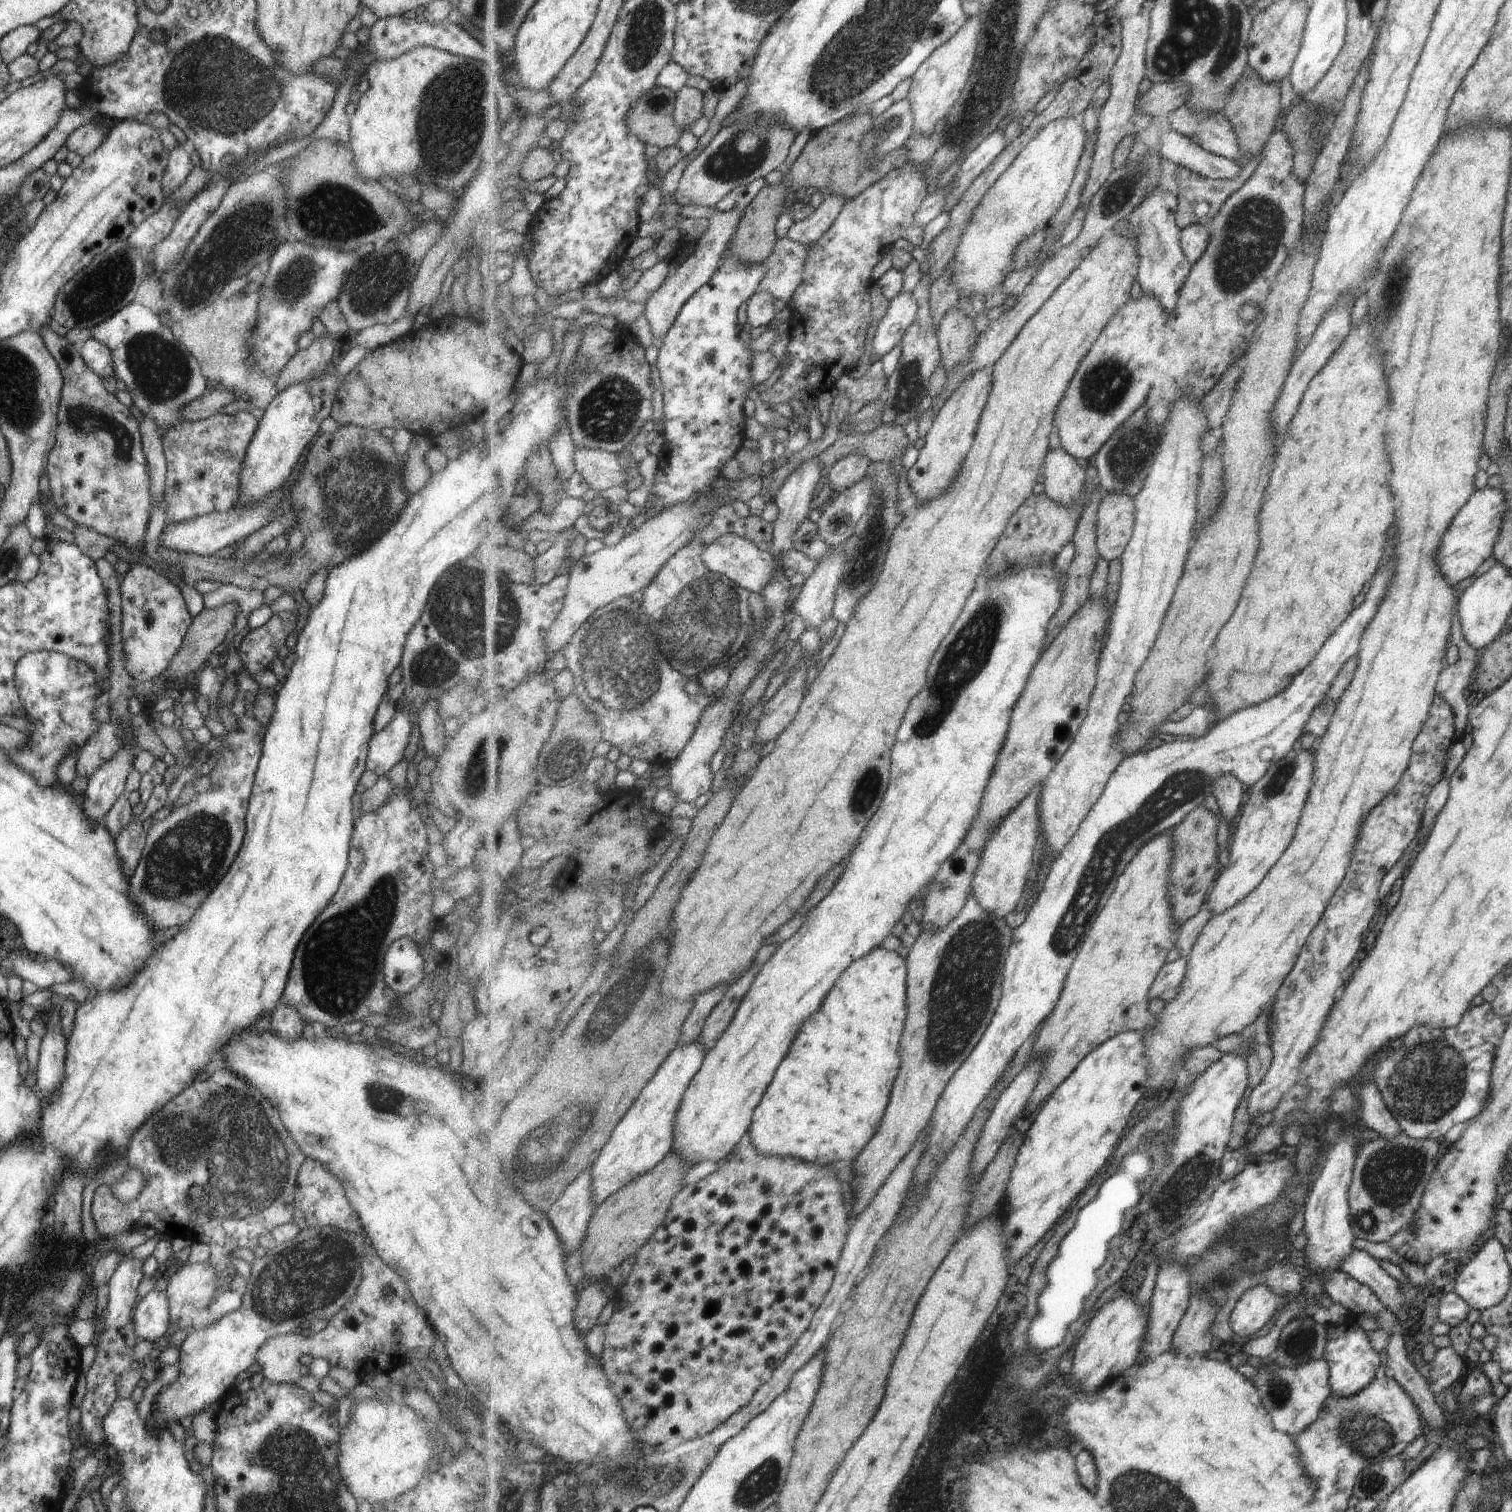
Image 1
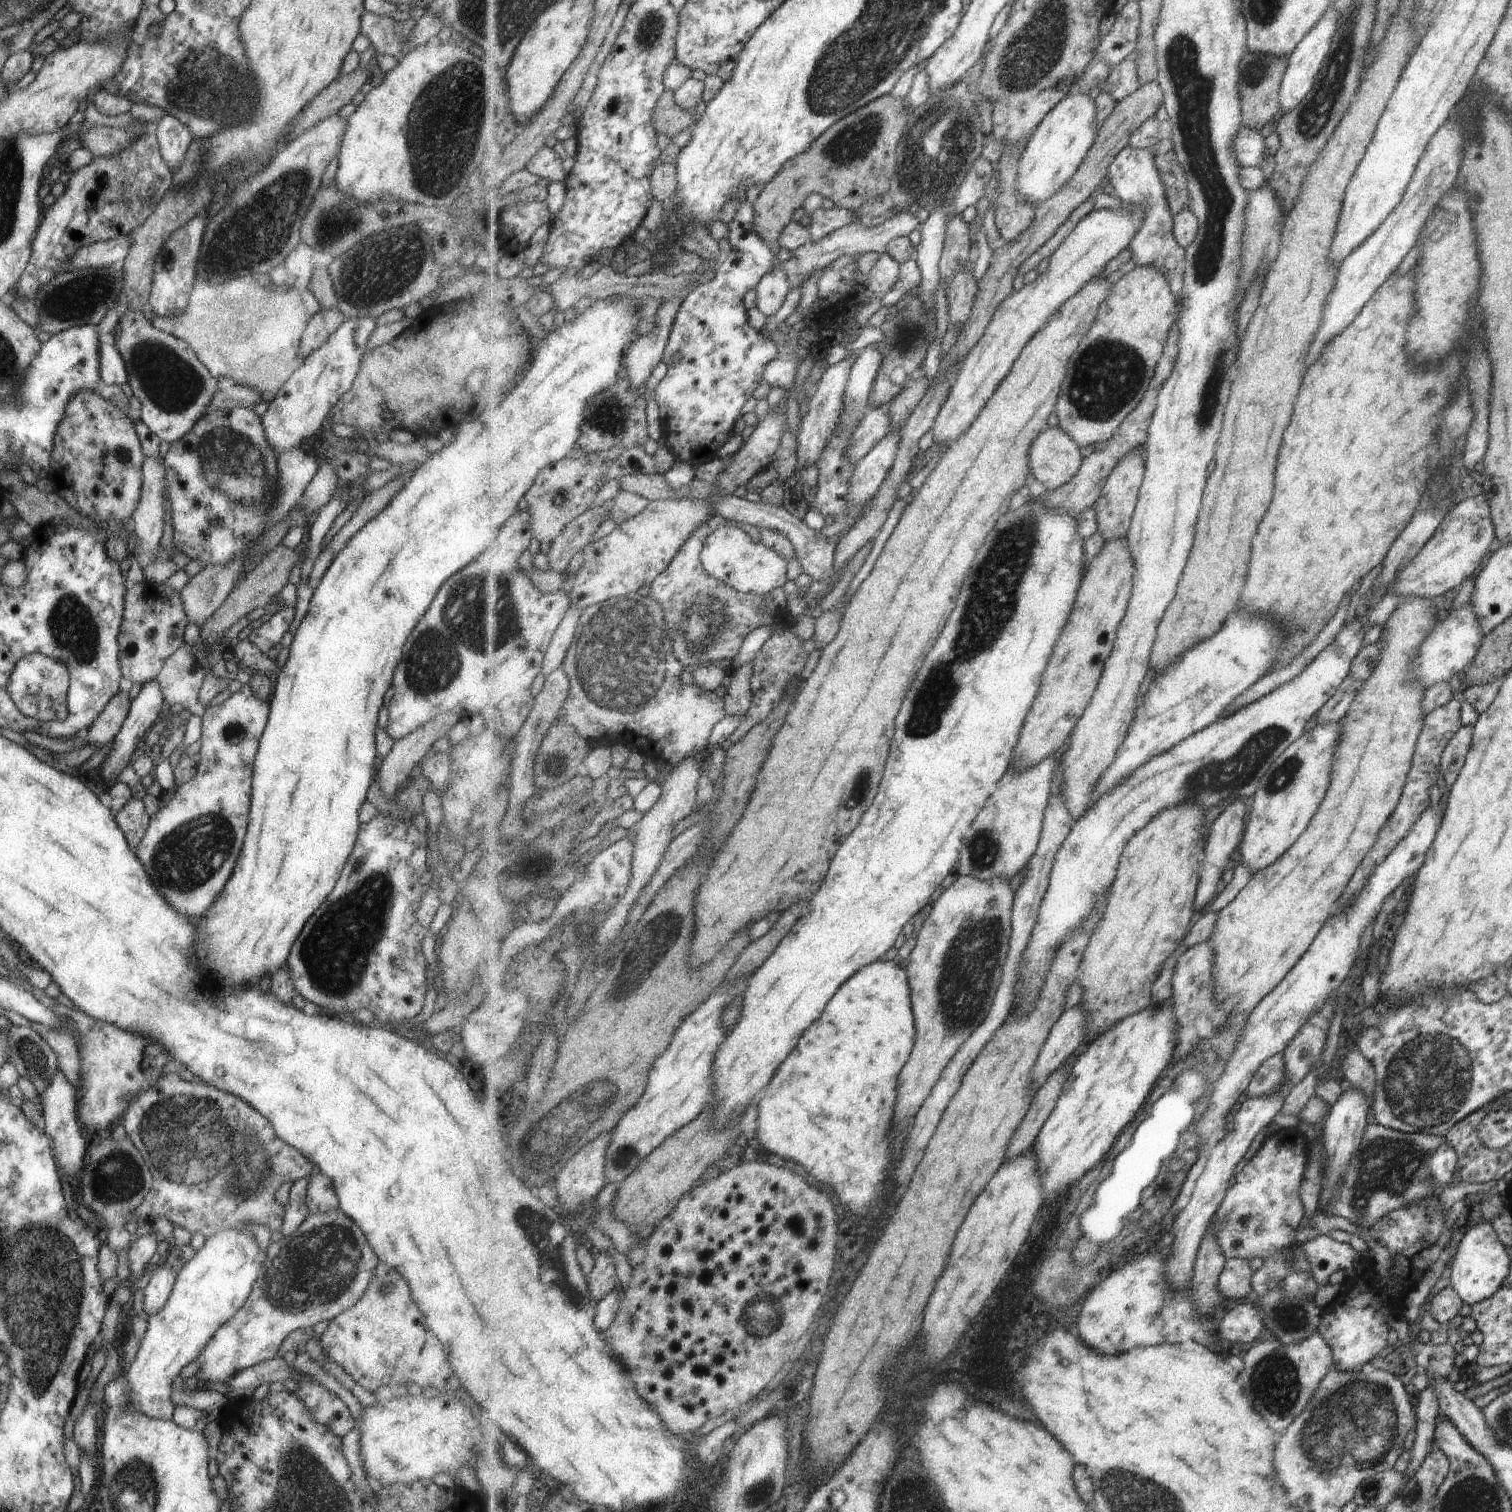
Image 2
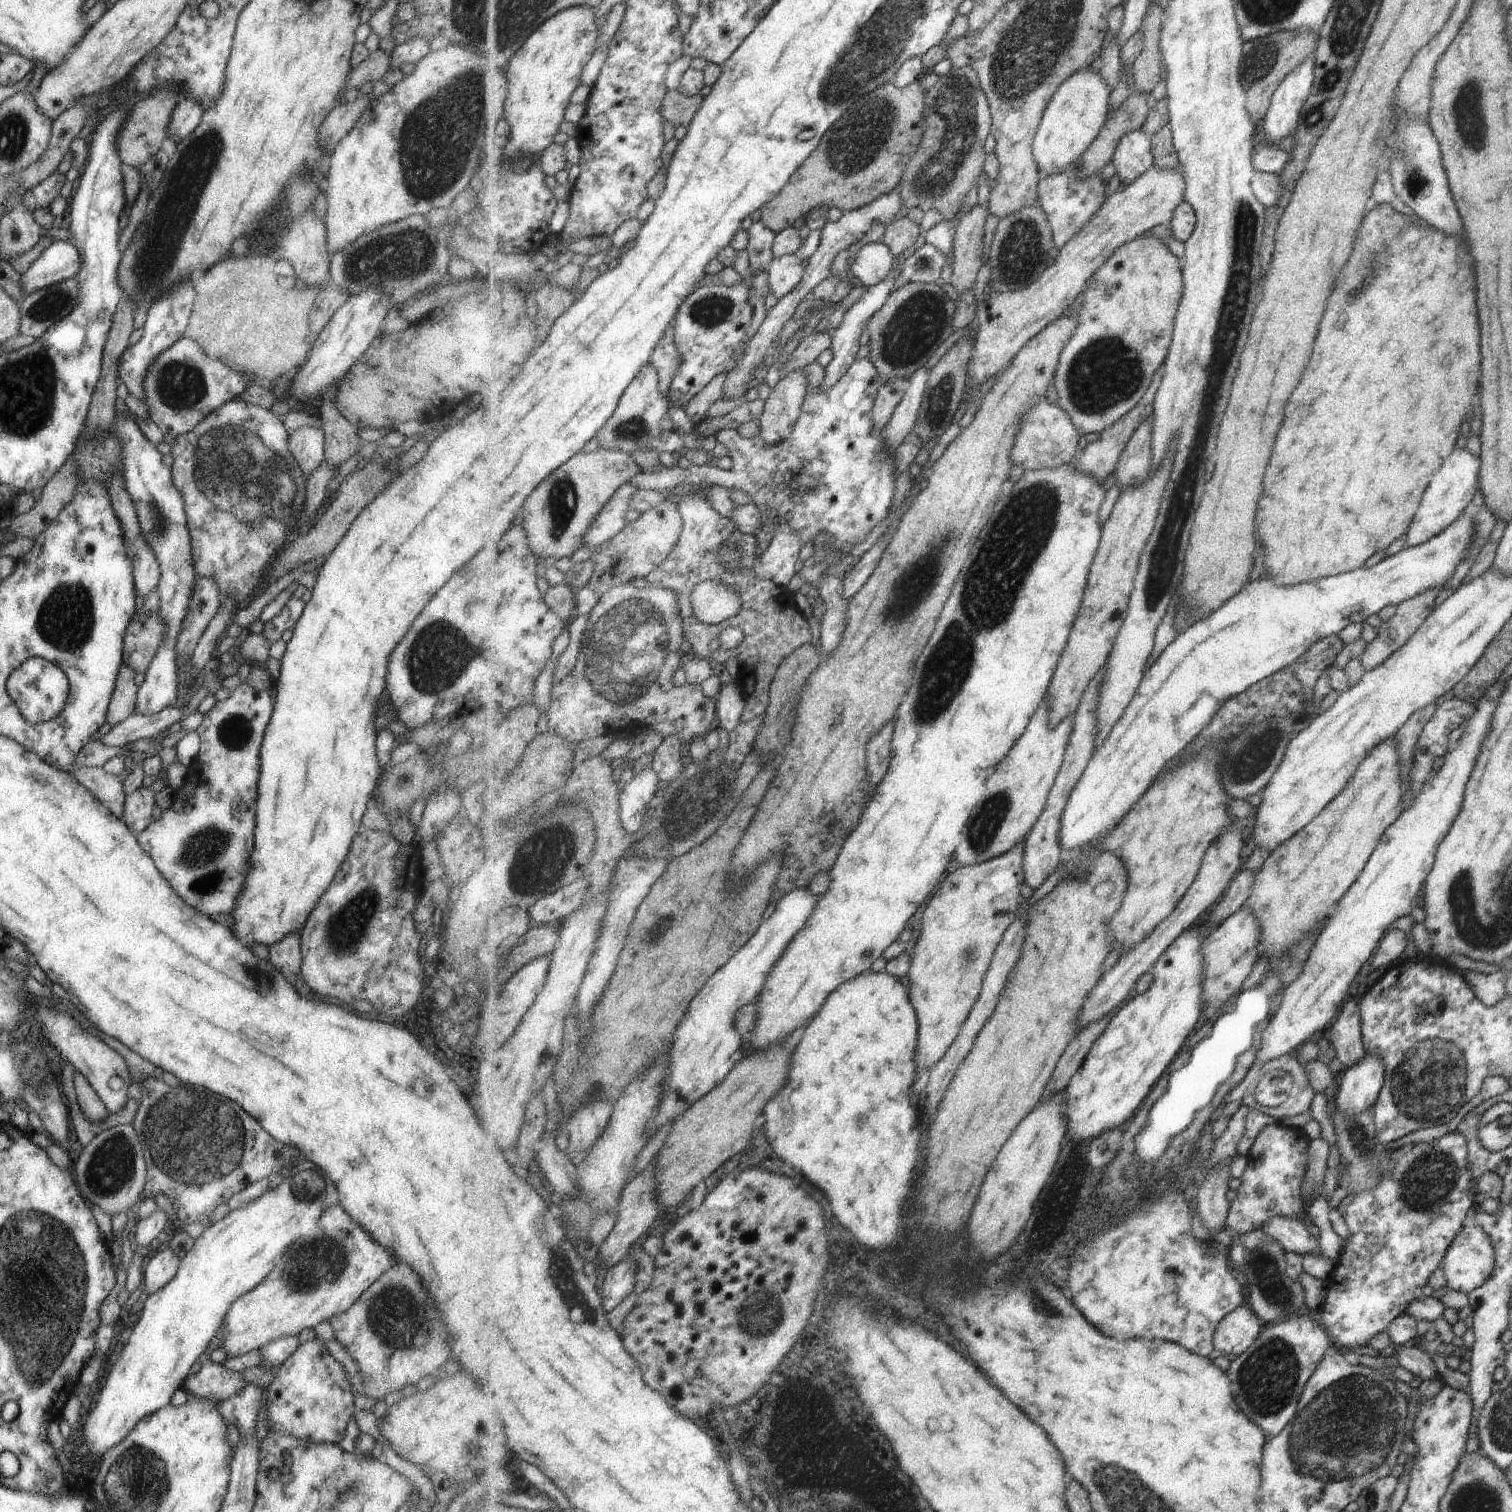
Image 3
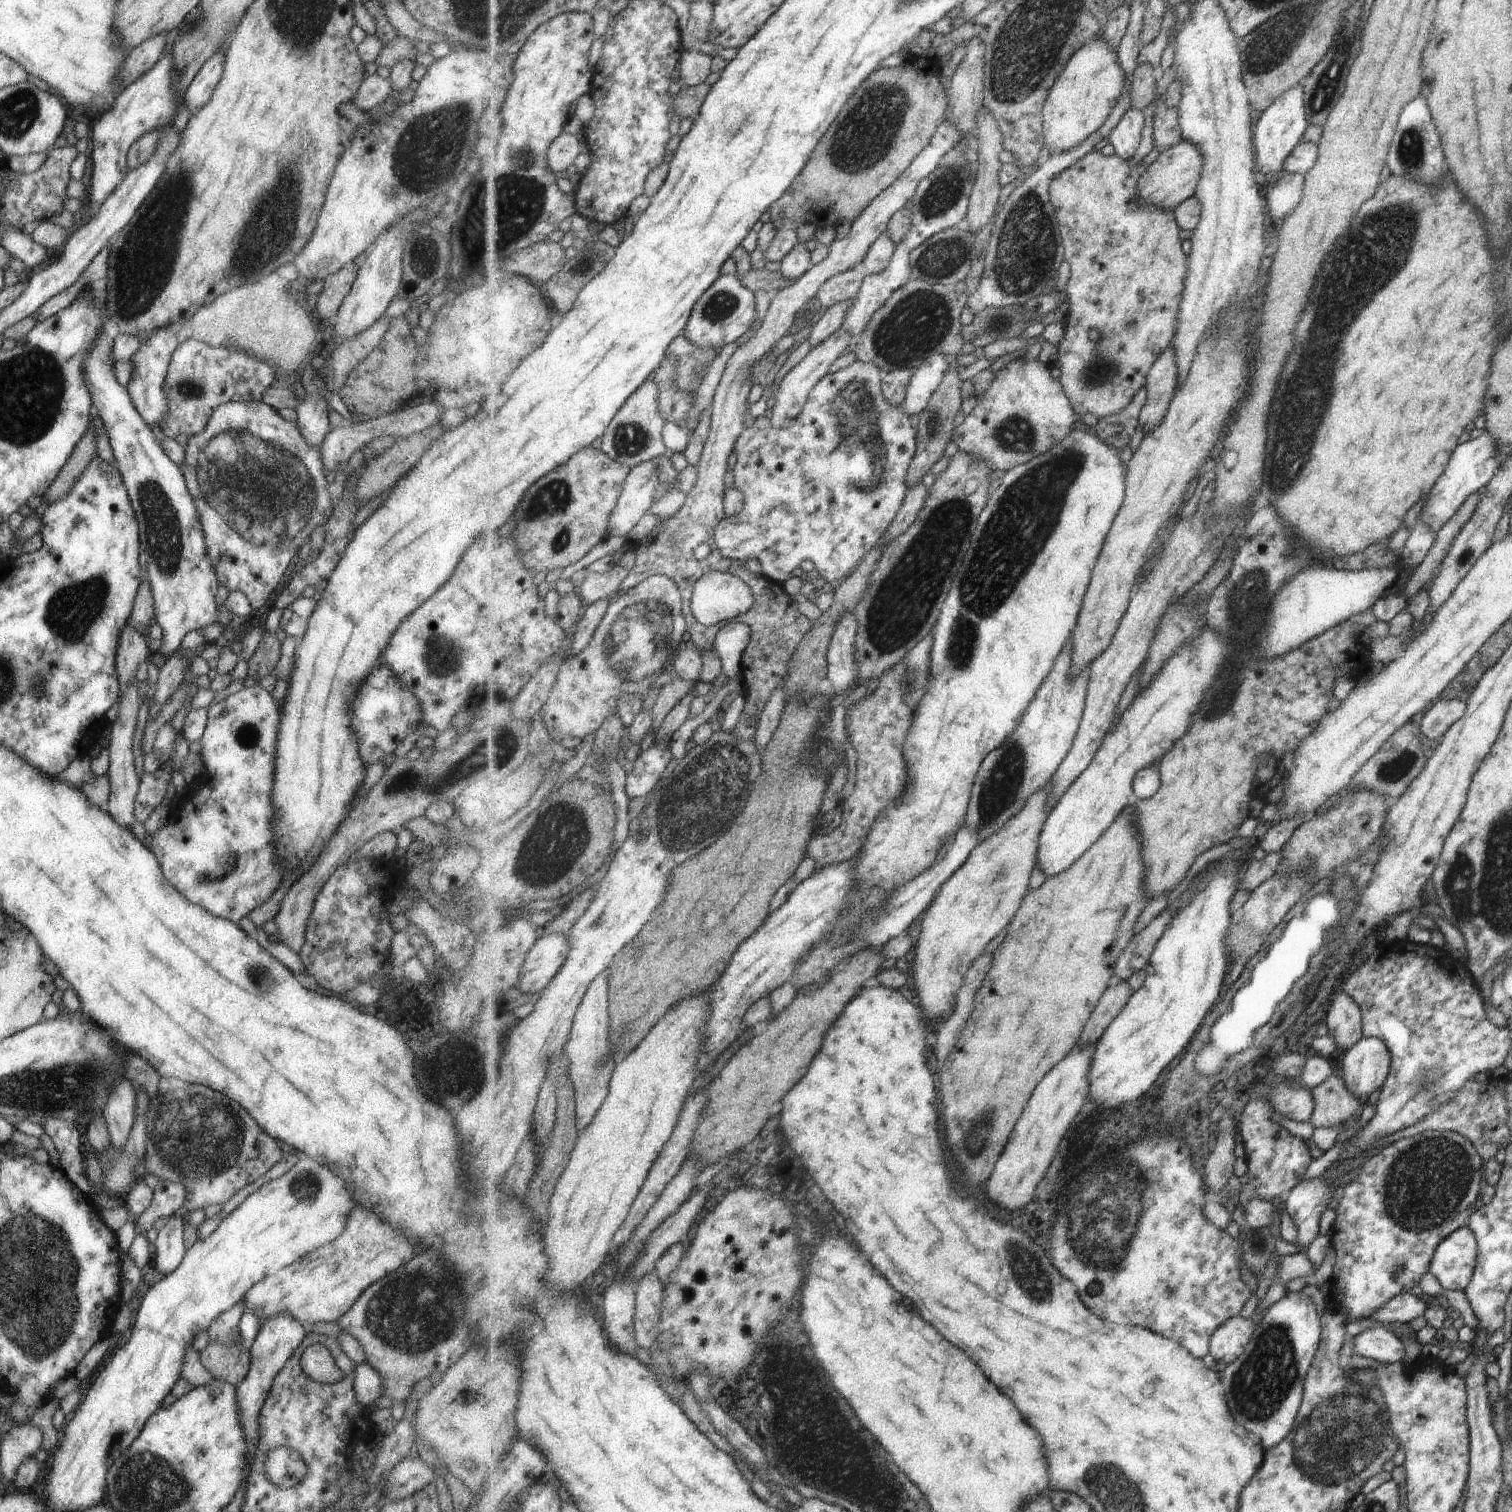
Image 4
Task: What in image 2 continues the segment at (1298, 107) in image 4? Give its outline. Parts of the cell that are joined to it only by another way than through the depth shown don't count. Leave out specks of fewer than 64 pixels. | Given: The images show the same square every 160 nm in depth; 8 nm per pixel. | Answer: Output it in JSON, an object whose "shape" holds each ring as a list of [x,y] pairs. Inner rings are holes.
{"shape":[[[1331,4],[1324,10],[1320,19],[1317,19],[1315,26],[1305,34],[1303,40],[1293,49],[1293,52],[1287,55],[1287,68],[1284,70],[1279,92],[1279,101],[1286,113],[1299,105],[1316,84],[1316,78],[1330,52],[1337,22],[1338,10]]]}

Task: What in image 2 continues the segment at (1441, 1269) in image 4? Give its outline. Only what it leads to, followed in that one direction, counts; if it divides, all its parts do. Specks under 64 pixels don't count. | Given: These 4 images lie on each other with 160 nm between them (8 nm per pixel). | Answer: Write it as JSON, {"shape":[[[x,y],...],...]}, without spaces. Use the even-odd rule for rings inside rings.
{"shape":[[[1484,1220],[1482,1224],[1465,1232],[1457,1246],[1454,1257],[1450,1260],[1449,1287],[1455,1291],[1463,1304],[1469,1306],[1493,1296],[1509,1272],[1508,1254],[1497,1239],[1491,1224],[1485,1223]]]}

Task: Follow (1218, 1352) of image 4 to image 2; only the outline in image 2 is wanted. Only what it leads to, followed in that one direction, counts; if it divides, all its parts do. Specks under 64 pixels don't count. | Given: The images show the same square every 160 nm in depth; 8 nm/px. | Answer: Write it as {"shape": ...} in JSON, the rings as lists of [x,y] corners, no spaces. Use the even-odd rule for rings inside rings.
{"shape":[[[1249,1302],[1245,1304],[1228,1305],[1219,1320],[1218,1333],[1230,1344],[1247,1342],[1253,1344],[1263,1334],[1264,1318],[1259,1306]]]}

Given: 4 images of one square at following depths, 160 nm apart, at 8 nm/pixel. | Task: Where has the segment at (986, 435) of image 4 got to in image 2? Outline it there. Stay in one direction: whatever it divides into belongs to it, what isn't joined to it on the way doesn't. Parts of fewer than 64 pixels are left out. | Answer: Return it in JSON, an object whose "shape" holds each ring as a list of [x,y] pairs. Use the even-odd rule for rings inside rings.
{"shape":[[[1059,425],[1044,430],[1032,444],[1032,474],[1047,491],[1068,485],[1083,462],[1081,447]]]}

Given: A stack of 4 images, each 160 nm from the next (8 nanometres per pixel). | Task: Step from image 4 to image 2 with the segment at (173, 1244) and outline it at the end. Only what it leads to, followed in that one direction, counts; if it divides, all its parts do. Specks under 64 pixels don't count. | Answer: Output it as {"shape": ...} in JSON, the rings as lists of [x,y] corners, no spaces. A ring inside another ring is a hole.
{"shape":[[[157,1265],[157,1269],[152,1272],[148,1283],[144,1287],[140,1287],[143,1292],[142,1310],[147,1316],[161,1310],[165,1301],[169,1298],[176,1275],[171,1272],[168,1265]]]}

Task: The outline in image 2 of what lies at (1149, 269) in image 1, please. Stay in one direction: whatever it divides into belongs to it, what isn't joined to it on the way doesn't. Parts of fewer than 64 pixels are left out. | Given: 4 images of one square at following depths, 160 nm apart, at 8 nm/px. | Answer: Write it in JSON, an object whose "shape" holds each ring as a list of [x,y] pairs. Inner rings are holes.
{"shape":[[[1127,146],[1115,157],[1108,169],[1108,177],[1114,187],[1115,195],[1119,196],[1122,204],[1127,209],[1132,207],[1144,209],[1142,227],[1128,246],[1132,255],[1130,266],[1154,266],[1157,270],[1163,271],[1168,281],[1172,283],[1170,287],[1173,294],[1179,296],[1184,289],[1188,268],[1186,248],[1177,242],[1174,234],[1175,216],[1170,210],[1168,194],[1156,165],[1154,149],[1145,150]]]}

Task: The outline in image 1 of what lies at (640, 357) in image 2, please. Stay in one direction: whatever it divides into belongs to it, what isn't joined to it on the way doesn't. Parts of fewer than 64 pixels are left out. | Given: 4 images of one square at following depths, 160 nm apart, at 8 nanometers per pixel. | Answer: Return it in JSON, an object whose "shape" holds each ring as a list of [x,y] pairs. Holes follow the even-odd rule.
{"shape":[[[714,208],[713,214],[708,219],[709,226],[697,242],[696,251],[678,268],[677,272],[667,277],[663,286],[653,294],[652,299],[646,304],[644,316],[649,322],[651,334],[653,335],[653,344],[657,348],[662,345],[664,336],[673,326],[685,303],[704,284],[707,284],[721,267],[726,248],[729,246],[733,235],[737,232],[742,216],[743,214],[737,209],[720,210]]]}

